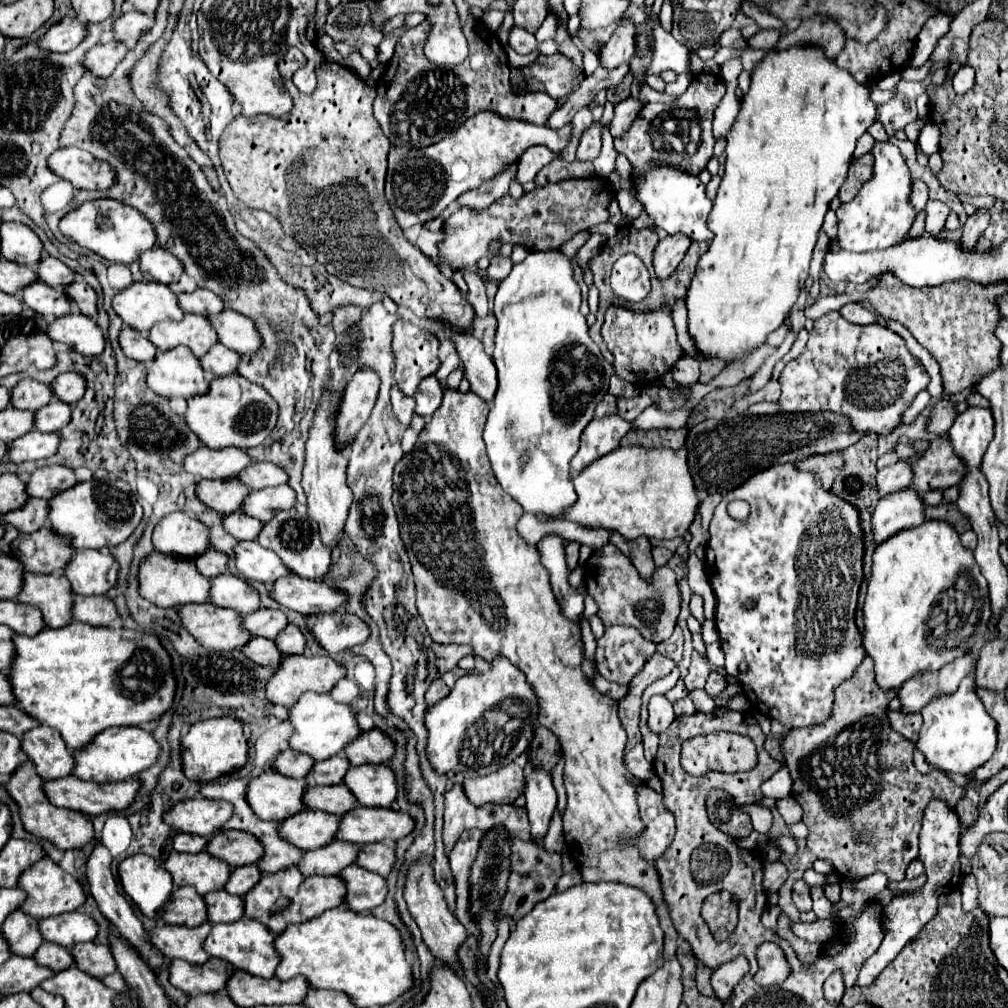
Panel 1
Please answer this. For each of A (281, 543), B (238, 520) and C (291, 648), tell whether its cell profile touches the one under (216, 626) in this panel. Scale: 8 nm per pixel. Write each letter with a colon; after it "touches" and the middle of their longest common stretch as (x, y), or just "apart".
A: apart
B: apart
C: apart

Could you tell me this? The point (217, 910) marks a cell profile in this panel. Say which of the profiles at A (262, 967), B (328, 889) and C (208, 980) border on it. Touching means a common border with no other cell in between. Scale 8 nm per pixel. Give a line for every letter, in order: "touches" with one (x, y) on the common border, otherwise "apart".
A: touches (228, 922)
B: touches (243, 906)
C: apart

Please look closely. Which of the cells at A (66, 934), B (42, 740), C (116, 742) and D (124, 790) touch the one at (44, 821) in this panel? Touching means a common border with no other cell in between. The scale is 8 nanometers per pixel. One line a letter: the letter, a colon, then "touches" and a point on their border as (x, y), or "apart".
A: apart
B: touches (36, 770)
C: apart
D: touches (60, 806)

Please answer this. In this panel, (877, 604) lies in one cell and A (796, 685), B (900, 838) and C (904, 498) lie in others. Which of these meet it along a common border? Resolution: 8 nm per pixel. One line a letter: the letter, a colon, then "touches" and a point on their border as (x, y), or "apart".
A: touches (863, 645)
B: touches (875, 676)
C: touches (899, 531)

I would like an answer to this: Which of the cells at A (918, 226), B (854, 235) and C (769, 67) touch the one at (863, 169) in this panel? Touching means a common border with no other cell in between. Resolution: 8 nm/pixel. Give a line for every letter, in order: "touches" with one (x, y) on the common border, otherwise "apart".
A: apart
B: touches (864, 182)
C: touches (845, 177)

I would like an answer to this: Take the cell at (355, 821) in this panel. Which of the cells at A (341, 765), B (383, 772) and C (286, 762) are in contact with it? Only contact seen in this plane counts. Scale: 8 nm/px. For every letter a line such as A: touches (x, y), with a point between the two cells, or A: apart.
A: apart
B: touches (373, 807)
C: apart

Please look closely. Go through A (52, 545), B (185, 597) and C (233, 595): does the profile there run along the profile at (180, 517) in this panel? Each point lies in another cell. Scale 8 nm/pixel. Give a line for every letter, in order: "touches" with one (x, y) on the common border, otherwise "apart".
A: apart
B: touches (174, 555)
C: apart

